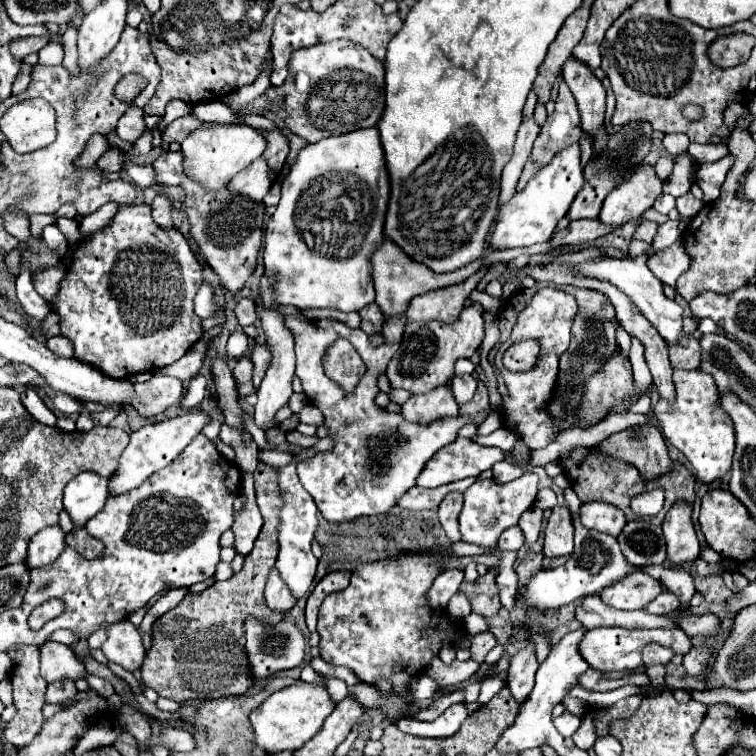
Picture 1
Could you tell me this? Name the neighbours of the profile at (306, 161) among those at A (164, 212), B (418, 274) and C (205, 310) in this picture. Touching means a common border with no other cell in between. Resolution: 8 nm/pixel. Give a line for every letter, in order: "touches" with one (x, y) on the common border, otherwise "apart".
A: apart
B: touches (371, 269)
C: apart

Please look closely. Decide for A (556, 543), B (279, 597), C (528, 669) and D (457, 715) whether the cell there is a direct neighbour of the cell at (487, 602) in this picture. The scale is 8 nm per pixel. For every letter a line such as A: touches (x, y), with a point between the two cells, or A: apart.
A: apart
B: apart
C: apart
D: apart

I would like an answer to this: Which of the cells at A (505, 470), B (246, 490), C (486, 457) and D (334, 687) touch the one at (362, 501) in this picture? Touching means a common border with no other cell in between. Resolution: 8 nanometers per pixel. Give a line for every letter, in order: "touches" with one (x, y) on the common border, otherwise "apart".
A: apart
B: apart
C: touches (432, 457)
D: apart

